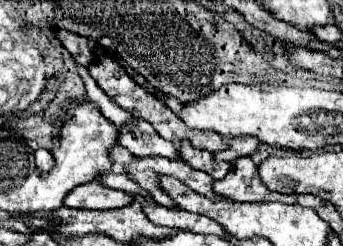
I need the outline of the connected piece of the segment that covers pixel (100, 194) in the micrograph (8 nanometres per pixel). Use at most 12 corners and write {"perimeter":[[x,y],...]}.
{"perimeter":[[98,181],[74,187],[62,205],[74,209],[118,209],[132,195]]}

